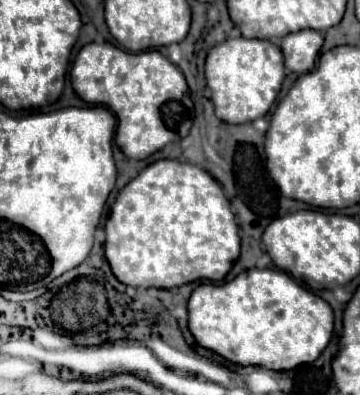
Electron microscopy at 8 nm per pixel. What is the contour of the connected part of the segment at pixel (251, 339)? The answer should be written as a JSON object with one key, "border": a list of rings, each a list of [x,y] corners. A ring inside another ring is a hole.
{"border":[[[249,269],[229,283],[203,283],[189,299],[189,331],[197,343],[217,355],[239,363],[259,365],[273,371],[289,371],[305,363],[313,363],[333,335],[333,309],[313,291],[299,285],[291,275],[279,269]]]}

